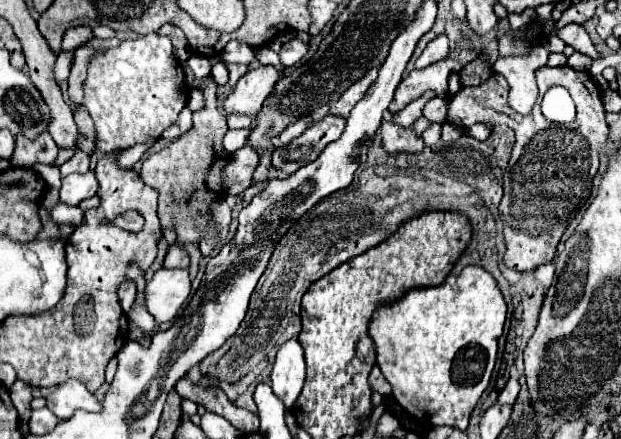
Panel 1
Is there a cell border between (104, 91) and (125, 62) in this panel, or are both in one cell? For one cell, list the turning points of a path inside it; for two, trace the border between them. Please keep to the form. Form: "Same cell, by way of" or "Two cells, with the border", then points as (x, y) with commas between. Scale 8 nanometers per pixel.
Same cell, by way of (115, 77)

